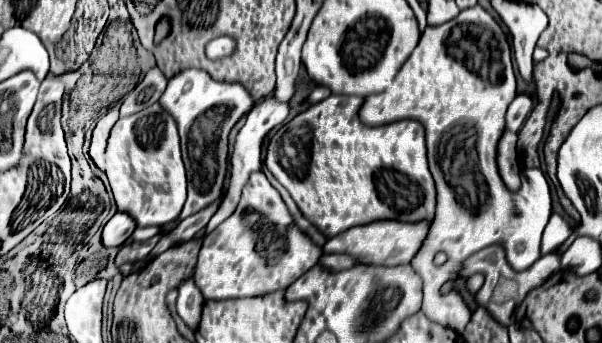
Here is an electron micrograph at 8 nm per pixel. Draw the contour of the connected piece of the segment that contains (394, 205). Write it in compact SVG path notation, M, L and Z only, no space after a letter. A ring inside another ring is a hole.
M330 95L328 99L312 105L310 109L306 109L304 113L296 115L292 121L284 123L278 129L278 143L268 145L268 155L266 155L266 165L268 169L274 173L274 177L288 189L288 193L292 195L292 199L296 201L298 209L302 211L302 215L316 225L328 239L342 233L336 229L350 229L356 225L364 225L364 223L372 223L372 221L380 221L380 219L400 219L402 223L418 223L418 221L432 221L434 219L434 209L436 209L436 187L434 187L434 179L432 173L428 169L428 159L426 159L426 141L424 141L424 127L418 121L396 121L390 125L380 125L380 127L368 127L360 121L358 111L364 103L364 97L348 97L348 95Z

